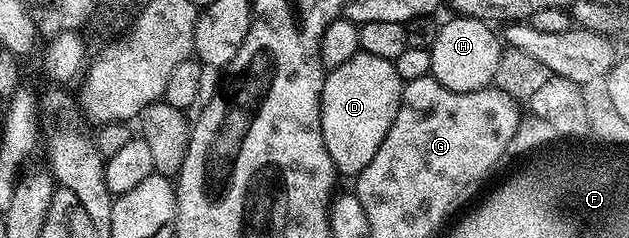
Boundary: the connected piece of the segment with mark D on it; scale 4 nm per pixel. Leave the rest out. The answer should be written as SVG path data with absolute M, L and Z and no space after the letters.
M363 50L344 61L344 65L329 68L322 81L322 132L328 157L332 157L339 176L357 177L364 165L376 157L380 141L388 137L388 129L396 121L403 86L391 60L372 57Z

